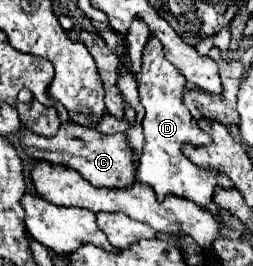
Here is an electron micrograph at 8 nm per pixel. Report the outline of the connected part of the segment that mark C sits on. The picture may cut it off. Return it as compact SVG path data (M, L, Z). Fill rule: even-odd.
M63 123L57 131L55 137L47 139L41 135L35 135L31 131L23 131L21 137L21 147L29 157L35 159L45 159L55 165L65 165L73 167L79 171L93 187L131 187L135 181L135 159L133 159L133 149L129 147L129 139L125 133L113 133L113 135L103 135L93 127L83 127L77 123Z

